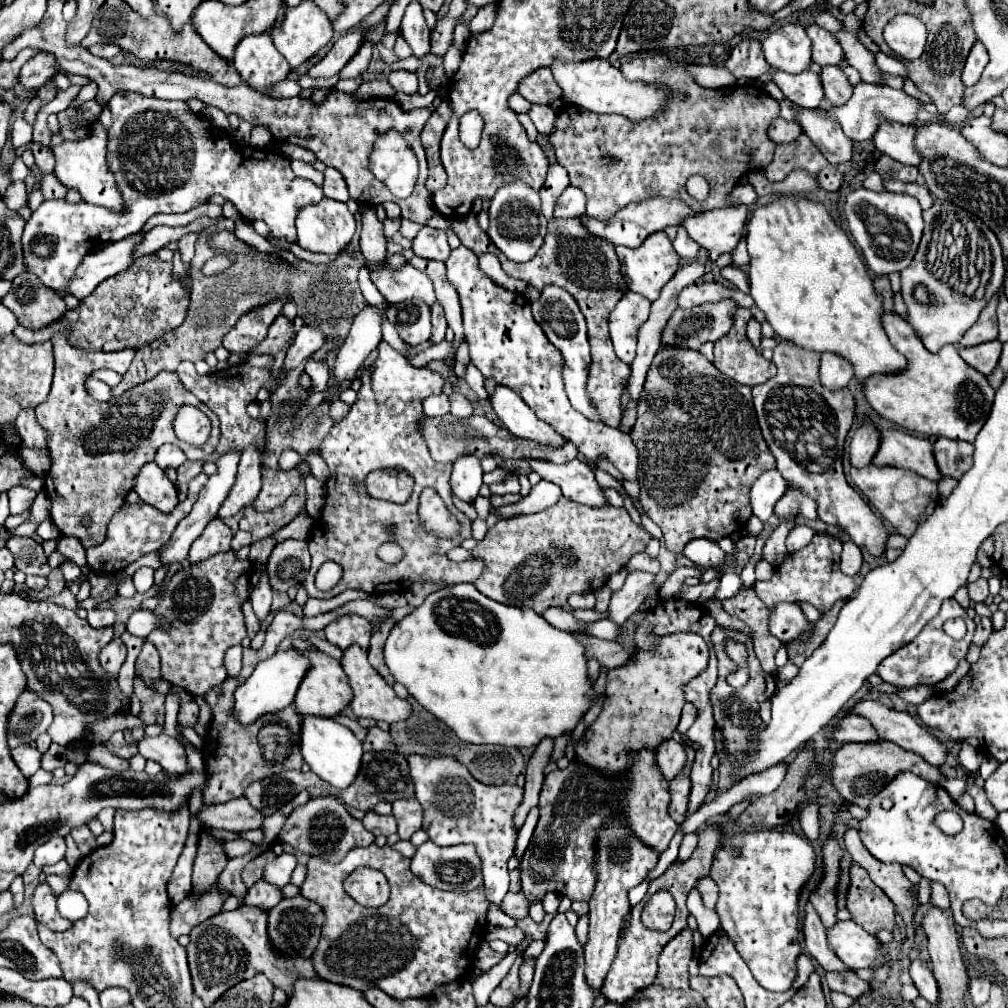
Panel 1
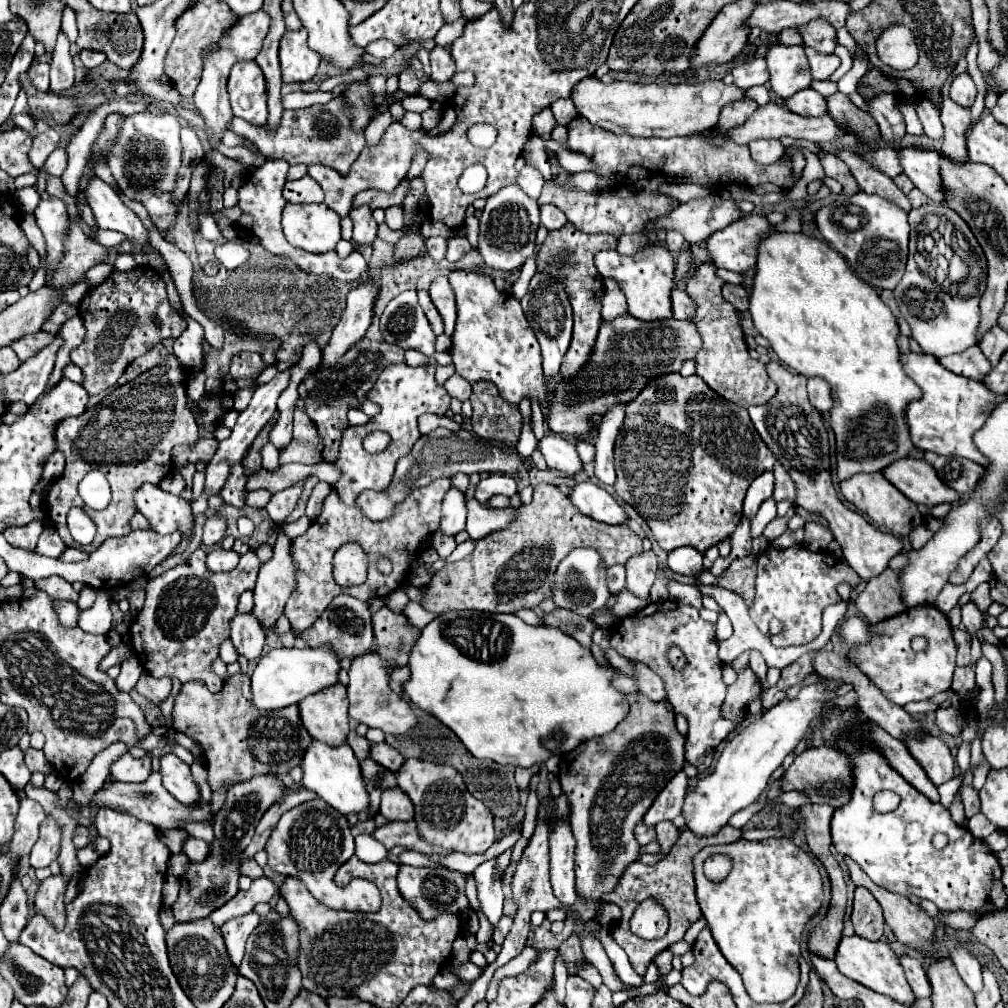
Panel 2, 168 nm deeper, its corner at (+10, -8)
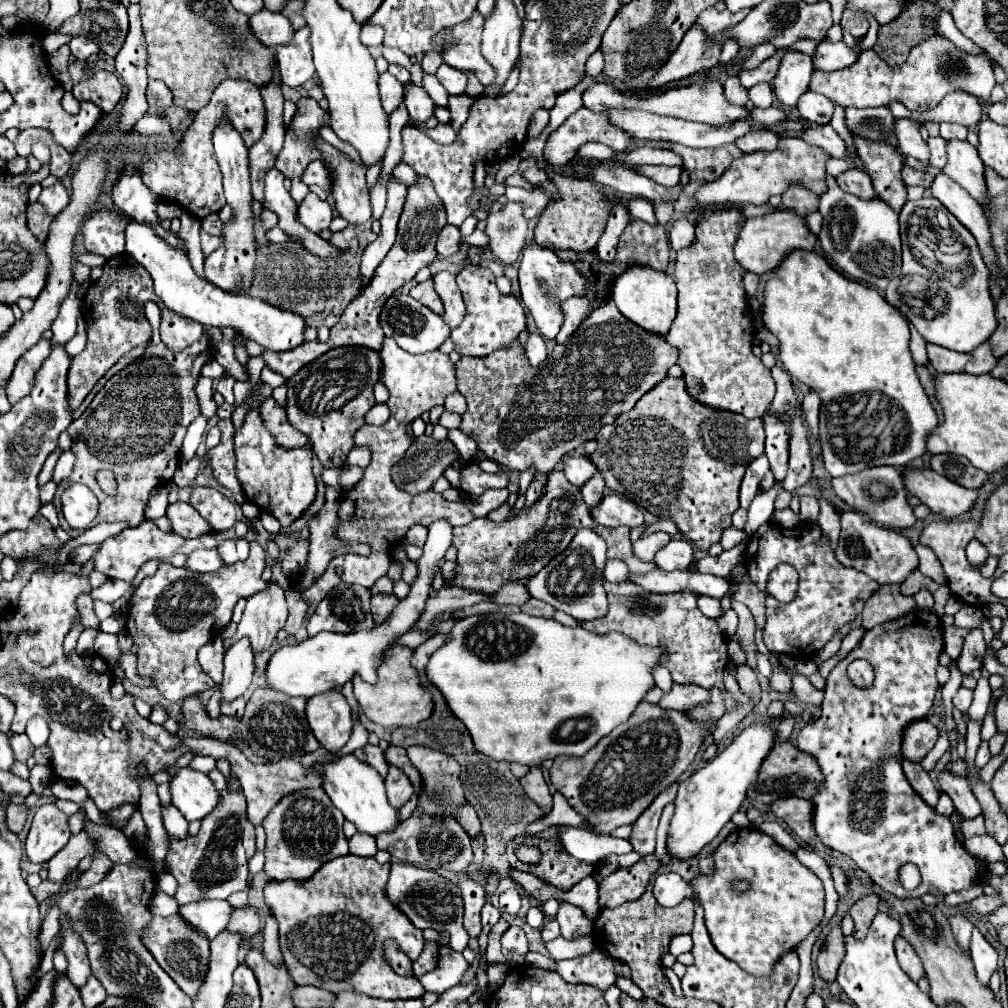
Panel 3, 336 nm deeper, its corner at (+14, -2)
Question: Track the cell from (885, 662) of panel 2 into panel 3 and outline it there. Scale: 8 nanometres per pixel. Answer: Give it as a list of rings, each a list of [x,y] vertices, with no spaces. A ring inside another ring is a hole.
[[[916,611],[866,631],[860,645],[844,661],[840,661],[826,679],[822,703],[824,715],[820,717],[820,721],[802,727],[798,733],[798,749],[802,753],[812,755],[818,761],[820,771],[824,775],[824,783],[818,787],[816,795],[810,797],[810,803],[814,807],[812,823],[816,835],[826,847],[848,855],[862,871],[870,875],[870,879],[878,887],[900,899],[922,897],[934,887],[940,889],[942,895],[968,889],[982,873],[982,861],[970,855],[956,841],[950,817],[940,817],[934,809],[928,809],[928,805],[924,805],[920,797],[916,797],[902,771],[904,729],[914,721],[926,719],[930,713],[938,689],[936,667],[942,649],[944,641],[940,619],[928,611]],[[926,619],[934,621],[934,629],[928,625]],[[854,659],[866,659],[874,667],[874,683],[870,687],[856,689],[856,685],[850,681],[847,667]],[[906,863],[914,863],[922,875],[922,883],[914,891],[906,891],[898,877],[900,867]]]

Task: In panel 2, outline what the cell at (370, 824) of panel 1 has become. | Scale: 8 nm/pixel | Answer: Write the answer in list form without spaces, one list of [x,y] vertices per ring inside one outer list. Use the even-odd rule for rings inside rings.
[[[394,821],[394,823],[386,823],[382,827],[376,827],[372,833],[374,839],[378,839],[386,849],[392,849],[394,845],[402,845],[406,849],[418,851],[418,853],[448,853],[448,851],[440,851],[440,847],[428,847],[428,843],[424,843],[418,837],[416,831],[416,823],[412,821]]]

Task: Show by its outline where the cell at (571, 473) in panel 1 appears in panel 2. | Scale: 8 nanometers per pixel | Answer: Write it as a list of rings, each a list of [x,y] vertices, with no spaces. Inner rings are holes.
[[[590,481],[578,483],[578,485],[568,493],[568,499],[572,501],[572,505],[574,505],[580,513],[584,513],[584,515],[588,515],[588,517],[592,517],[592,519],[596,519],[596,521],[600,521],[600,523],[618,525],[618,523],[624,523],[624,521],[628,519],[628,515],[626,515],[624,509],[614,501],[614,497],[612,497],[606,489],[594,485],[594,483],[590,483]]]

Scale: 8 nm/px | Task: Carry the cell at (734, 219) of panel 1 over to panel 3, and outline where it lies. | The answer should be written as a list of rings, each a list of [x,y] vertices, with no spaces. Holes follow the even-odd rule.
[[[778,211],[778,213],[768,213],[764,217],[748,219],[746,225],[740,229],[740,237],[734,245],[734,253],[746,271],[764,275],[764,273],[776,271],[788,253],[792,253],[796,249],[812,251],[814,245],[816,245],[816,235],[806,227],[802,217],[798,217],[796,213]]]

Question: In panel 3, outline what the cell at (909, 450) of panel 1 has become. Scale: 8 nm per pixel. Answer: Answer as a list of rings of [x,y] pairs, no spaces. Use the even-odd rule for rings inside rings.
[[[932,469],[904,471],[904,483],[910,493],[932,509],[932,513],[946,519],[972,511],[978,501],[978,493],[974,489],[960,487]]]

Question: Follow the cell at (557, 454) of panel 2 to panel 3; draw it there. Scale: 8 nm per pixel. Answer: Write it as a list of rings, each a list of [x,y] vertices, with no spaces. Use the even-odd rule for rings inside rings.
[[[582,455],[582,457],[564,457],[566,479],[576,487],[582,487],[596,471],[598,471],[596,465],[592,465],[592,461],[586,455]]]

